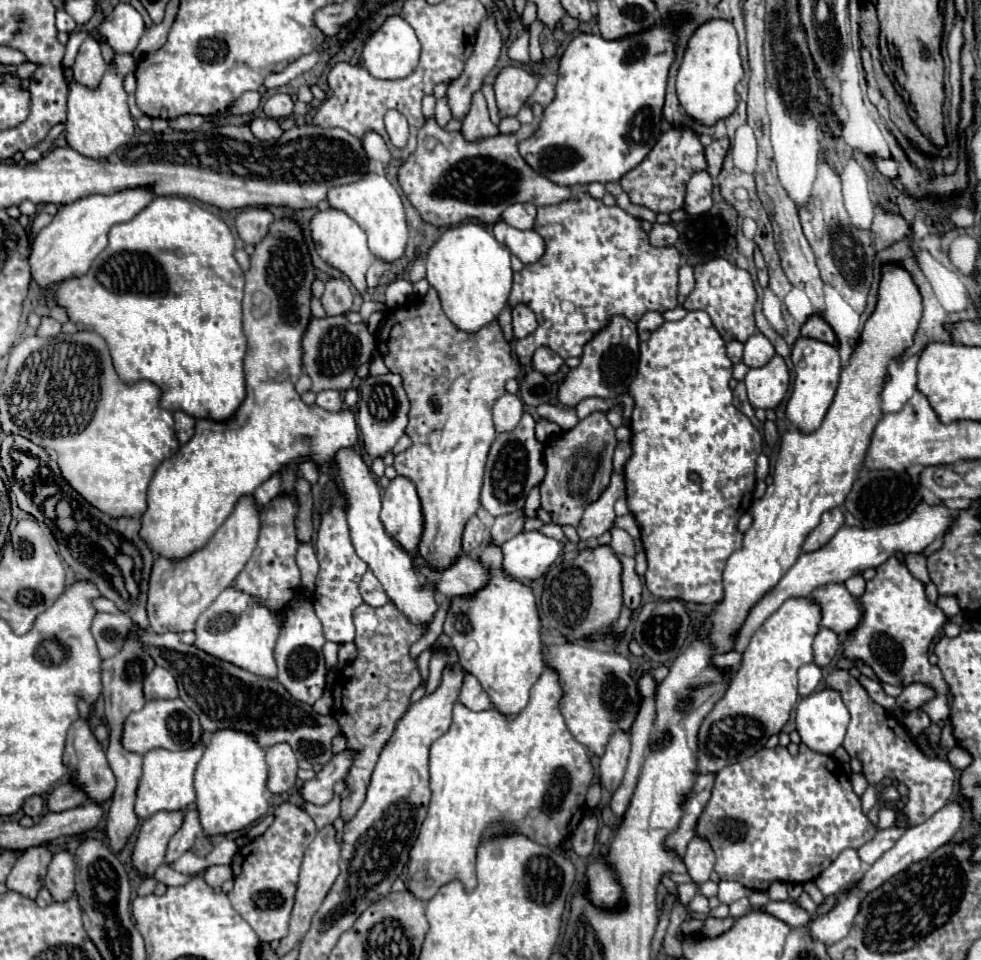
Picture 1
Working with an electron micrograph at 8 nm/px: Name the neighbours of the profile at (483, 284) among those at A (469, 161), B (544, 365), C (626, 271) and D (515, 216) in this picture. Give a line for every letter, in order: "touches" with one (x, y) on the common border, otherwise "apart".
A: touches (465, 221)
B: apart
C: touches (510, 288)
D: apart

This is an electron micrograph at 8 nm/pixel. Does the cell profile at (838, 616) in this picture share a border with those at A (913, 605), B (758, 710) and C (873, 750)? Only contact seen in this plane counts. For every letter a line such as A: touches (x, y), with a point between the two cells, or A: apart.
A: touches (856, 626)
B: touches (820, 609)
C: apart

